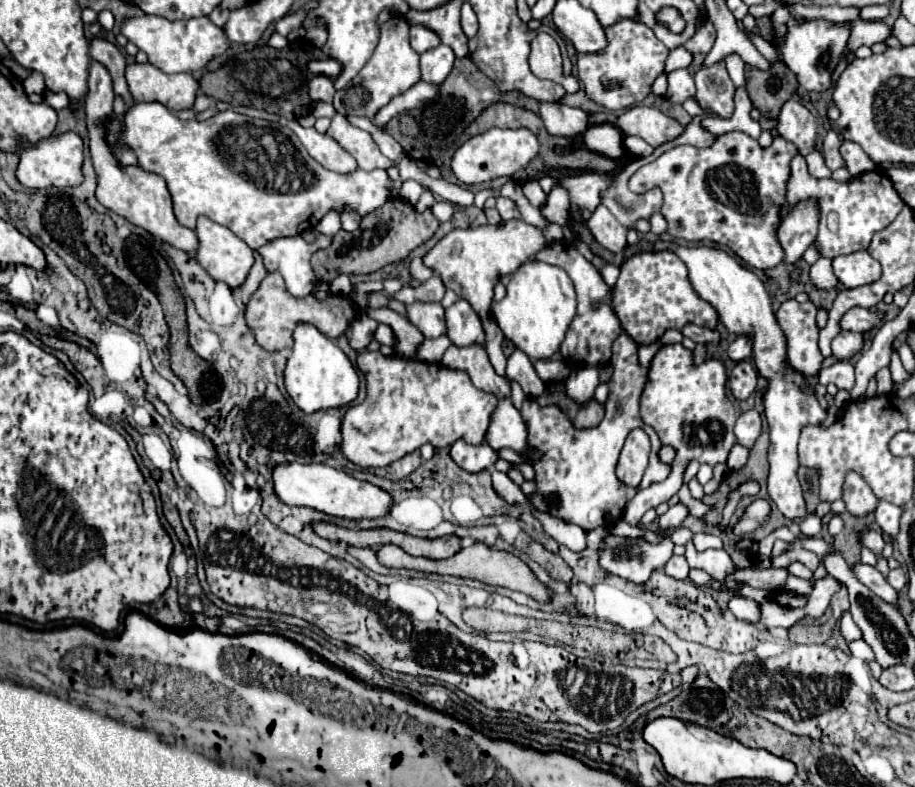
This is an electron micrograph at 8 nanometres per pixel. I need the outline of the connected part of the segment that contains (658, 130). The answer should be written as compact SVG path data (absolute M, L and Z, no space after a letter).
M637 105L623 111L617 117L615 127L625 135L635 135L645 139L651 147L659 147L665 141L673 141L685 131L685 127L673 117L667 117L659 109L645 105Z

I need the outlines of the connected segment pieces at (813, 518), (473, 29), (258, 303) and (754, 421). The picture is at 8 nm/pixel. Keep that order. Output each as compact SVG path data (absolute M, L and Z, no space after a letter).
M809 513L807 517L803 517L803 519L799 521L799 525L801 525L801 533L803 533L803 535L815 537L815 535L819 535L819 531L821 531L821 517L819 517L817 513Z
M465 1L463 7L461 7L461 29L465 31L467 37L475 37L475 33L477 33L477 29L479 29L479 25L477 25L477 15L475 15L473 7L469 5L469 1Z
M269 273L247 305L247 323L253 329L257 343L267 351L289 351L293 347L295 325L299 323L311 323L329 339L337 339L351 329L351 323L357 319L357 315L357 305L345 295L331 293L327 299L317 299L315 295L293 297L279 273Z
M749 409L749 411L741 413L741 417L737 419L737 425L735 425L737 441L751 449L751 445L759 437L759 433L761 433L761 413L757 409Z

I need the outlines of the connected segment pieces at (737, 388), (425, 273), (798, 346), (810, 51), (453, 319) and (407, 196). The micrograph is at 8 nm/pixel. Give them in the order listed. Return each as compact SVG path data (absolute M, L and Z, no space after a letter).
M739 361L735 363L731 375L729 375L729 387L735 399L747 399L755 387L757 387L757 369L751 361Z
M413 259L413 261L409 263L409 273L411 273L411 277L413 277L415 281L427 281L427 277L433 275L433 271L427 269L427 267L421 263L421 259Z
M785 301L777 311L777 321L787 339L789 365L803 375L817 375L823 355L817 347L819 329L815 325L817 309L811 301Z
M791 17L787 21L787 33L779 47L785 65L797 75L797 81L807 91L825 91L831 85L831 73L835 71L841 53L847 47L847 39L851 35L851 21L835 23L829 19L805 19Z
M459 299L453 303L447 313L447 337L457 347L483 345L485 347L485 329L479 315L473 311L467 299Z
M405 181L403 187L401 187L401 191L399 191L399 197L401 197L403 201L411 203L411 205L417 205L421 193L423 193L423 187L421 187L417 181Z

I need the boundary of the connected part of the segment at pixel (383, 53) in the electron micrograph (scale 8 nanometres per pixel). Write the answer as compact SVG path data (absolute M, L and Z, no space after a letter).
M393 15L389 21L379 25L381 37L379 45L373 51L367 65L359 71L359 75L339 93L335 93L333 107L341 115L357 115L373 119L379 109L383 109L393 97L403 95L417 81L421 81L419 69L419 53L409 45L409 23L401 15Z

